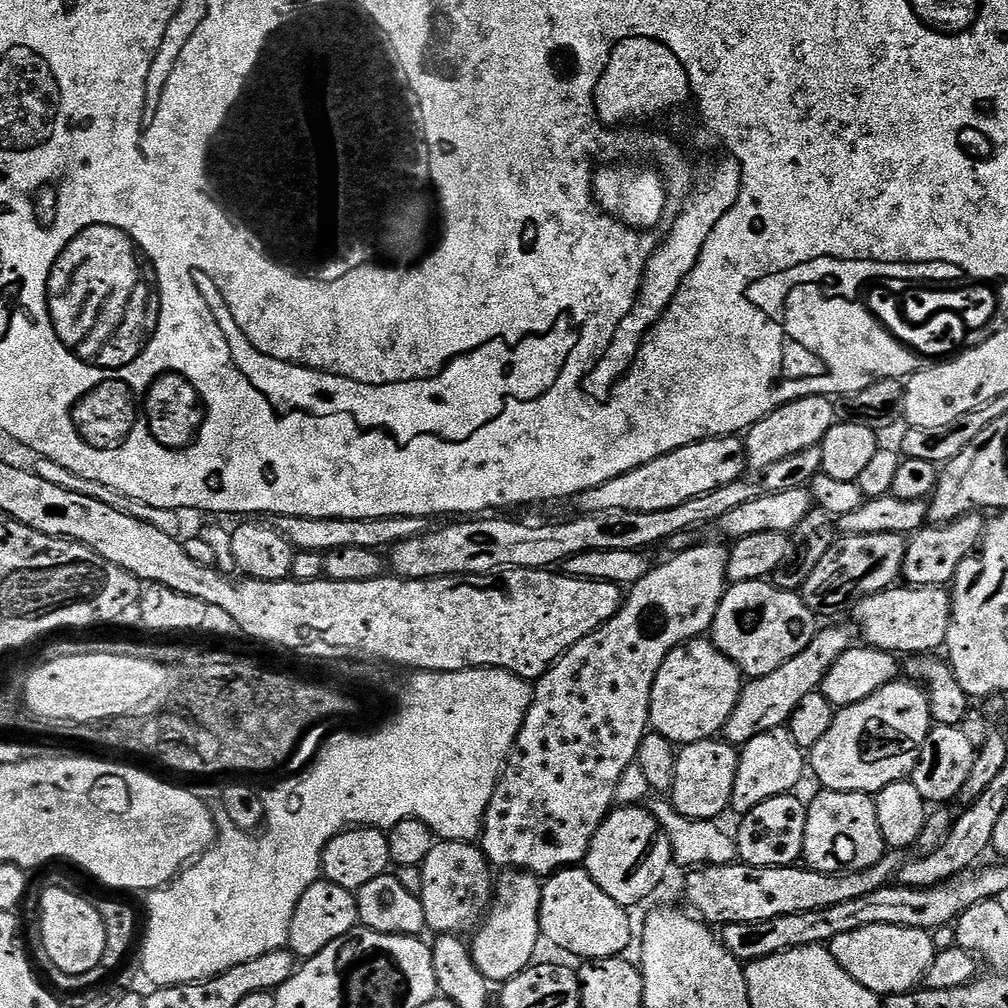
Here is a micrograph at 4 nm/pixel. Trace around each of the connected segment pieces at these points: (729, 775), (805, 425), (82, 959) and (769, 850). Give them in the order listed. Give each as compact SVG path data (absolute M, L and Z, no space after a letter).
M723 738L683 745L676 753L674 782L670 793L672 805L678 814L695 820L719 821L720 815L731 809L739 761L739 751Z
M807 396L791 400L748 429L743 437L747 467L762 470L766 466L774 466L774 462L782 462L782 458L790 458L790 454L798 454L798 450L817 447L835 423L836 406L829 397Z
M48 888L40 900L40 940L55 971L68 976L86 974L102 962L106 926L102 926L102 918L91 899L83 900L78 893L67 892L64 888Z
M789 794L766 798L766 802L758 802L754 810L739 817L740 825L734 828L739 863L755 868L790 868L803 857L808 804L798 797L799 795Z

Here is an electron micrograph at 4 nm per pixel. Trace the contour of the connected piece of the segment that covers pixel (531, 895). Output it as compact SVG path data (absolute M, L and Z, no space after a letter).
M507 869L497 877L494 888L488 915L475 931L470 947L479 972L489 983L503 984L533 963L538 944L542 942L540 908L543 885L531 873Z

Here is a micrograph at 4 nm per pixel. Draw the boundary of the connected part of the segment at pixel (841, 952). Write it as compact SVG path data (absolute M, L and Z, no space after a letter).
M862 926L862 930L838 934L830 947L838 966L842 966L854 982L881 998L913 991L923 981L937 954L931 931L902 926Z

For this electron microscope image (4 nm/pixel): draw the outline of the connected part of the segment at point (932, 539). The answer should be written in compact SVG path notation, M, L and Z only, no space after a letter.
M969 512L949 524L932 524L912 533L904 555L903 583L914 588L942 588L951 585L958 566L979 549L980 541L984 539L986 520L982 517L980 512Z

